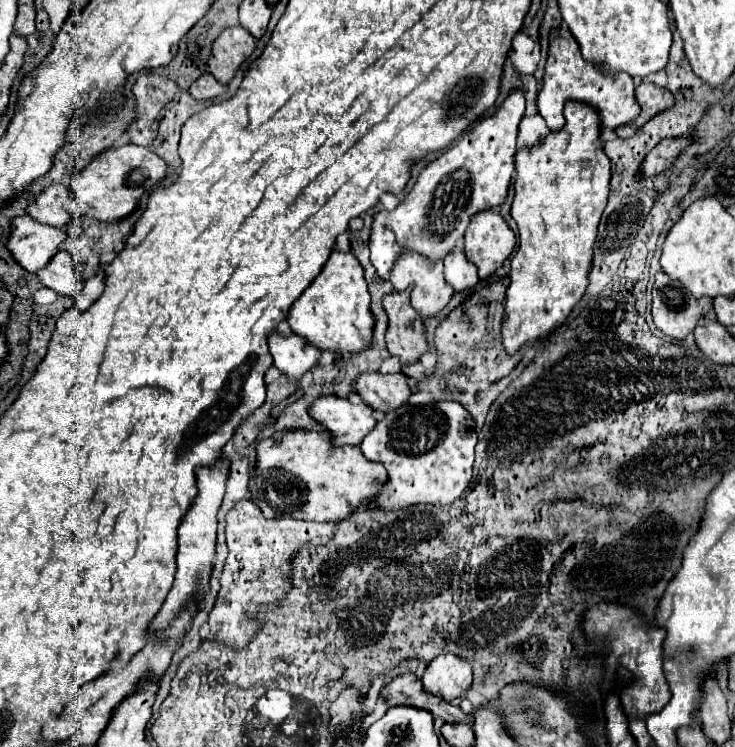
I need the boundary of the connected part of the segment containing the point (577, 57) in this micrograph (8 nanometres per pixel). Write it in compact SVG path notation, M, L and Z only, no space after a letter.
M560 26L552 30L552 42L548 36L548 58L546 58L546 70L544 80L536 96L536 106L542 118L546 120L550 130L560 130L564 126L564 104L566 100L580 100L588 102L598 108L602 116L602 128L616 128L620 124L628 124L630 120L640 114L640 106L634 98L634 82L628 74L604 74L602 70L596 70L592 62L584 60L580 54L578 42L572 38L572 34Z

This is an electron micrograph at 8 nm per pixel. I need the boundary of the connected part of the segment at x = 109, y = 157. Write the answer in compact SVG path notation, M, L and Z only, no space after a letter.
M126 144L98 154L84 170L80 170L70 184L70 194L78 204L78 214L102 222L114 222L134 212L136 202L146 190L158 186L166 174L166 162L148 148Z

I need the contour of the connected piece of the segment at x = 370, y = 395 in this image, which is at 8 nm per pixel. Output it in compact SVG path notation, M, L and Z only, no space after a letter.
M362 372L354 378L352 388L364 404L374 410L392 412L400 404L406 404L412 396L412 388L406 384L404 374L380 374L380 372Z

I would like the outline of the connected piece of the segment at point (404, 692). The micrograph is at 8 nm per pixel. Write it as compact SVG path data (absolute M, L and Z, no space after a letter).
M412 672L396 676L390 684L386 684L380 690L378 702L372 710L372 714L366 720L366 726L374 724L376 720L380 720L386 710L390 706L396 704L408 704L408 706L416 706L416 708L424 708L428 712L432 712L434 716L440 716L444 722L456 724L456 722L464 722L464 724L472 724L472 716L474 714L464 714L462 710L452 710L450 702L444 702L444 698L436 698L434 694L428 694L420 682L420 678Z

